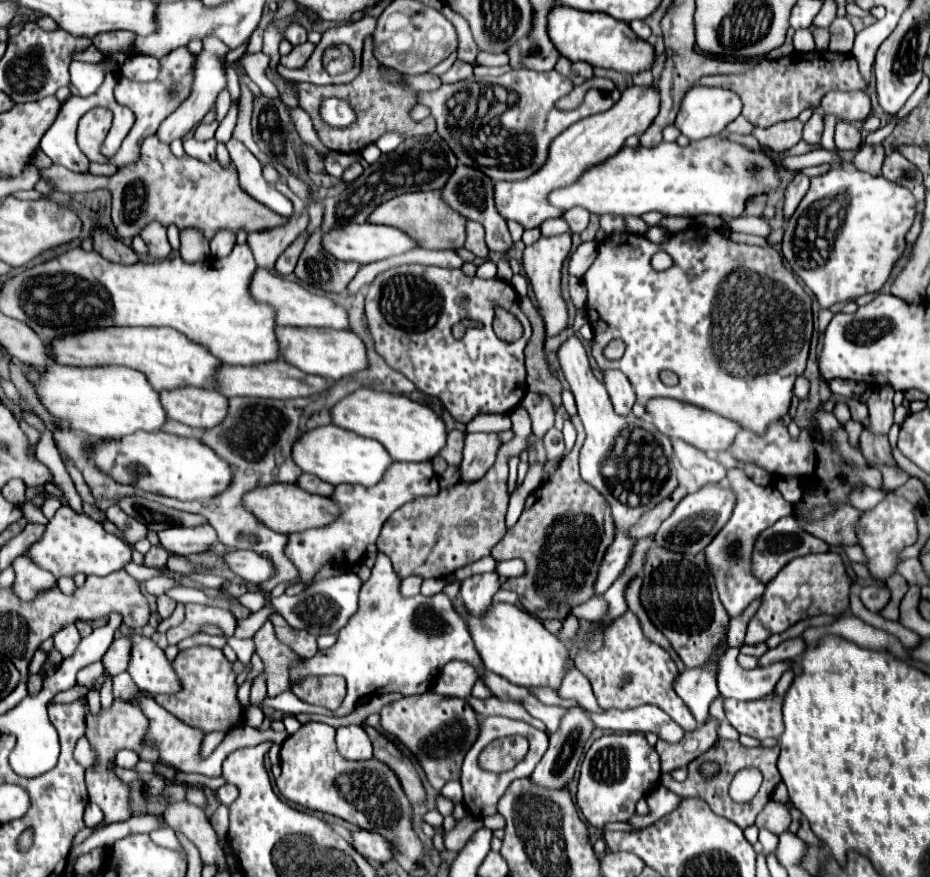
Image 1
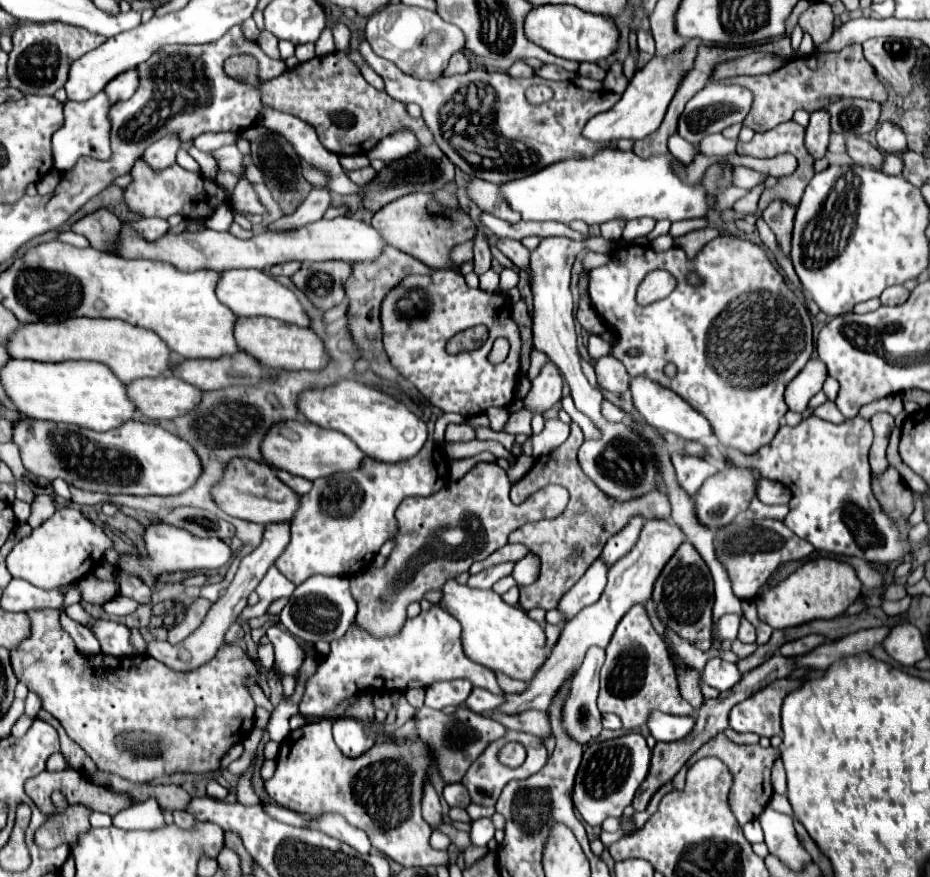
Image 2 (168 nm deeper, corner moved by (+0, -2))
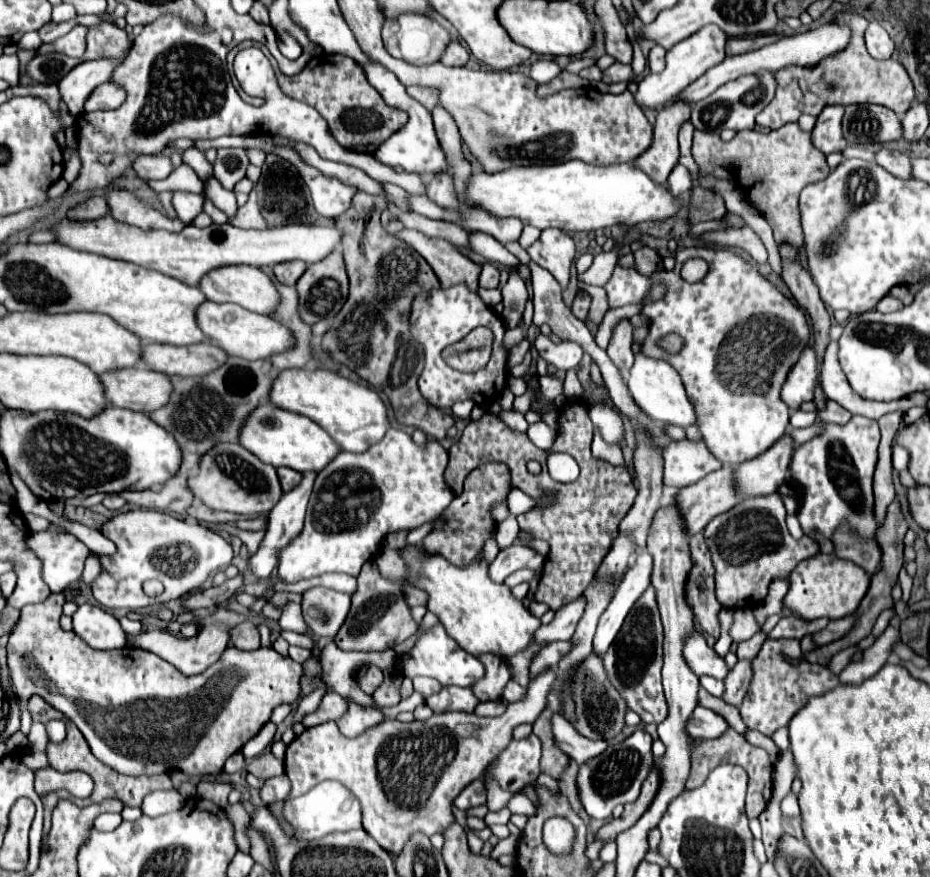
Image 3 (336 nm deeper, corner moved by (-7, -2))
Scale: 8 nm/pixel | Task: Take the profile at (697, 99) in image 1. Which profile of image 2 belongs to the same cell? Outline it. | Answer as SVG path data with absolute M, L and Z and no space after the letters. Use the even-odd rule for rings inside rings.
M710 81L702 91L698 91L686 105L684 113L678 119L678 133L688 143L698 145L706 135L720 133L728 125L742 123L748 115L752 105L752 93L740 85L720 85L716 81Z

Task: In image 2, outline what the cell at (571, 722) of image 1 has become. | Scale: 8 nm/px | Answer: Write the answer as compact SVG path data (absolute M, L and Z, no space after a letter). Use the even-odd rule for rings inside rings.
M592 647L588 651L588 655L584 657L584 663L580 667L580 671L574 675L572 683L570 683L570 693L568 699L562 707L562 729L566 731L566 735L574 741L578 741L580 745L590 743L592 739L596 739L602 731L602 719L600 719L600 711L596 707L596 699L598 699L598 673L600 667L604 663L604 649Z

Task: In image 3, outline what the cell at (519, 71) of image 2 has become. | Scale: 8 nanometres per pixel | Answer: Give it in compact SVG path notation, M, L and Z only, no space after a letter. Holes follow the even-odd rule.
M537 61L531 65L531 79L537 83L547 83L561 73L561 67L555 61Z

